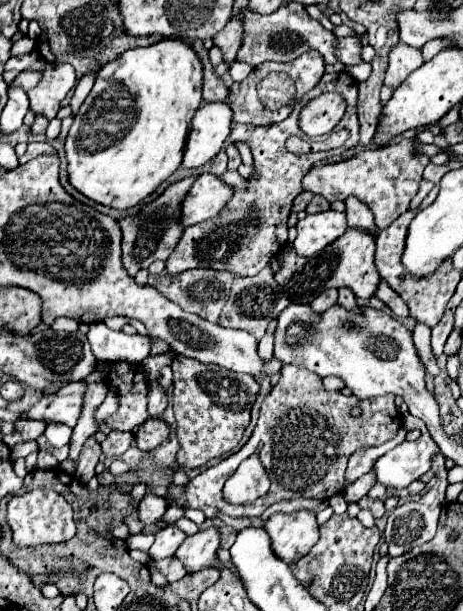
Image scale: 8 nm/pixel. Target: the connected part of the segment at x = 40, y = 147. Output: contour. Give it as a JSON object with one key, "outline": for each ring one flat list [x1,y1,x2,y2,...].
{"outline":[[31,142,31,144,27,144,27,152,19,158,19,164,25,164,31,158,37,158,41,154,57,154,57,152,47,142]]}

